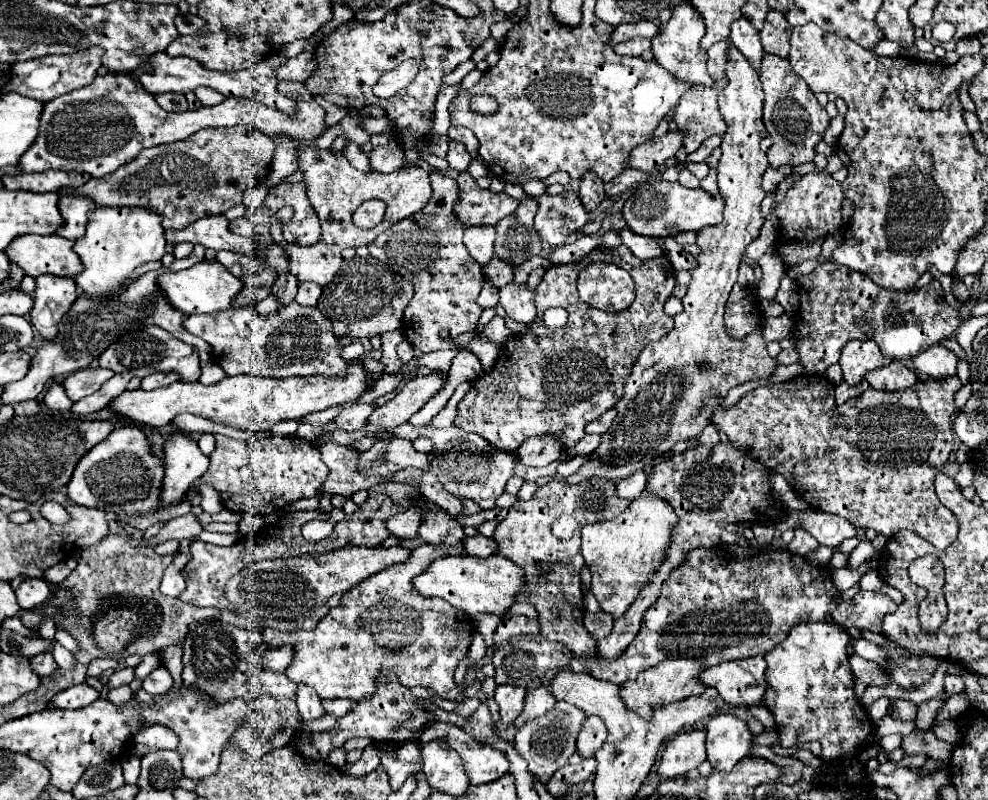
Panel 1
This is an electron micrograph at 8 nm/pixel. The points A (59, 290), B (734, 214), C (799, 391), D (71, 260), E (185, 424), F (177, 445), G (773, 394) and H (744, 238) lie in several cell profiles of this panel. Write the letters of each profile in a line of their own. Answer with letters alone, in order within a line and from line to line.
A
B H
C G
D
E
F

